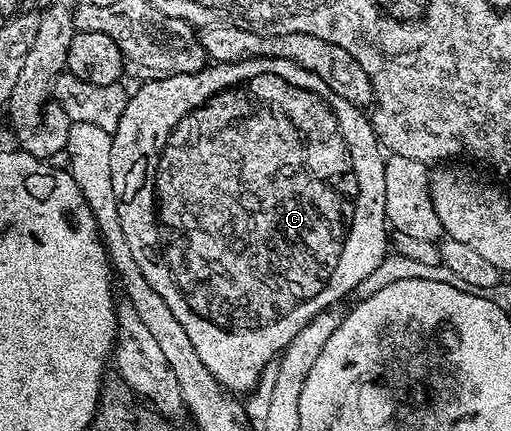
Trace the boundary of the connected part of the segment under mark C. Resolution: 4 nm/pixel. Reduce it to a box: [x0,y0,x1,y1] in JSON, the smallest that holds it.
[111,57,390,395]

